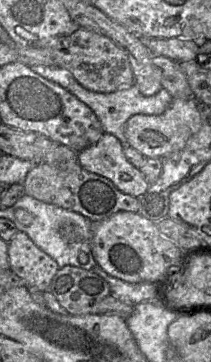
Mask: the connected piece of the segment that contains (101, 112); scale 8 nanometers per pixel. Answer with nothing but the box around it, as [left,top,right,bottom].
[34,66,173,144]

